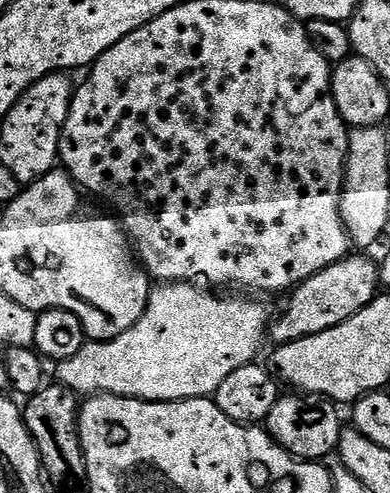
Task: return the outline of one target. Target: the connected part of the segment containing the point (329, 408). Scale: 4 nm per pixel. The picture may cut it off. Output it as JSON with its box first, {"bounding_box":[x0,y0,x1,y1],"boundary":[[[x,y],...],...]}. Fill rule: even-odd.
{"bounding_box":[267,393,343,461],"boundary":[[[285,393],[278,399],[275,409],[271,409],[267,420],[269,436],[284,451],[289,451],[297,459],[323,461],[338,450],[341,442],[343,422],[338,404],[322,395],[304,393]]]}

